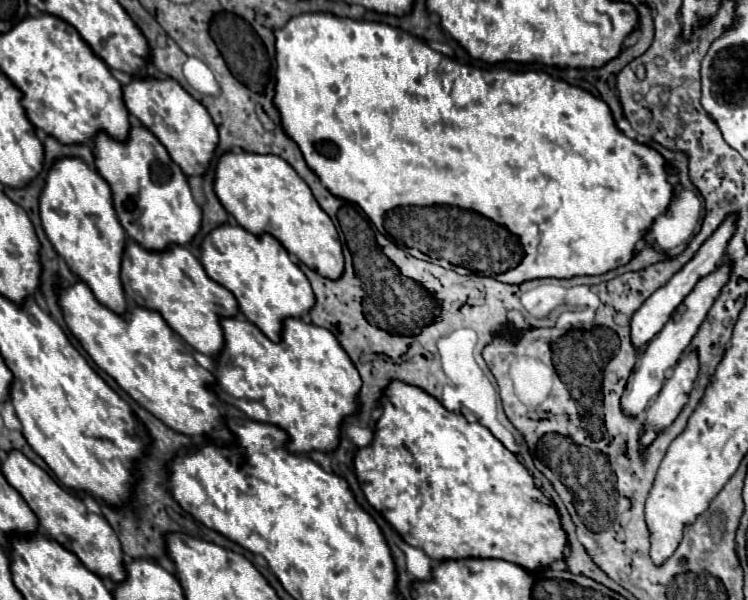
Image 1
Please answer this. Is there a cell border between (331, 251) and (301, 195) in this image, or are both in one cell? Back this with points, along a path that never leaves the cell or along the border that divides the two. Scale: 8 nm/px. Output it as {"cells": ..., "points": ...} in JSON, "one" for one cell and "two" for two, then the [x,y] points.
{"cells":"one","points":[[319,227]]}

